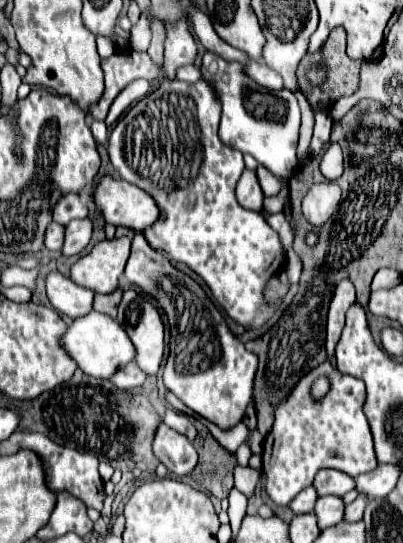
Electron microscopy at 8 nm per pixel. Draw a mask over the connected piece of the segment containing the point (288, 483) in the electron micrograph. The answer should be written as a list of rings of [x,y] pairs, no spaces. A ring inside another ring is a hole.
[[[323,362],[315,368],[311,368],[305,376],[299,378],[299,382],[289,392],[289,396],[277,404],[273,428],[263,442],[265,492],[275,504],[287,506],[295,498],[295,494],[299,494],[303,488],[311,486],[311,480],[315,478],[315,472],[321,470],[321,468],[335,468],[335,470],[341,470],[341,472],[345,472],[353,478],[377,468],[371,428],[367,424],[367,418],[363,416],[363,382],[349,376],[349,374],[341,374],[335,366],[331,366],[331,362]],[[323,372],[331,372],[331,390],[323,400],[315,402],[311,398],[309,388],[311,388],[313,380],[317,376],[321,376]]]

